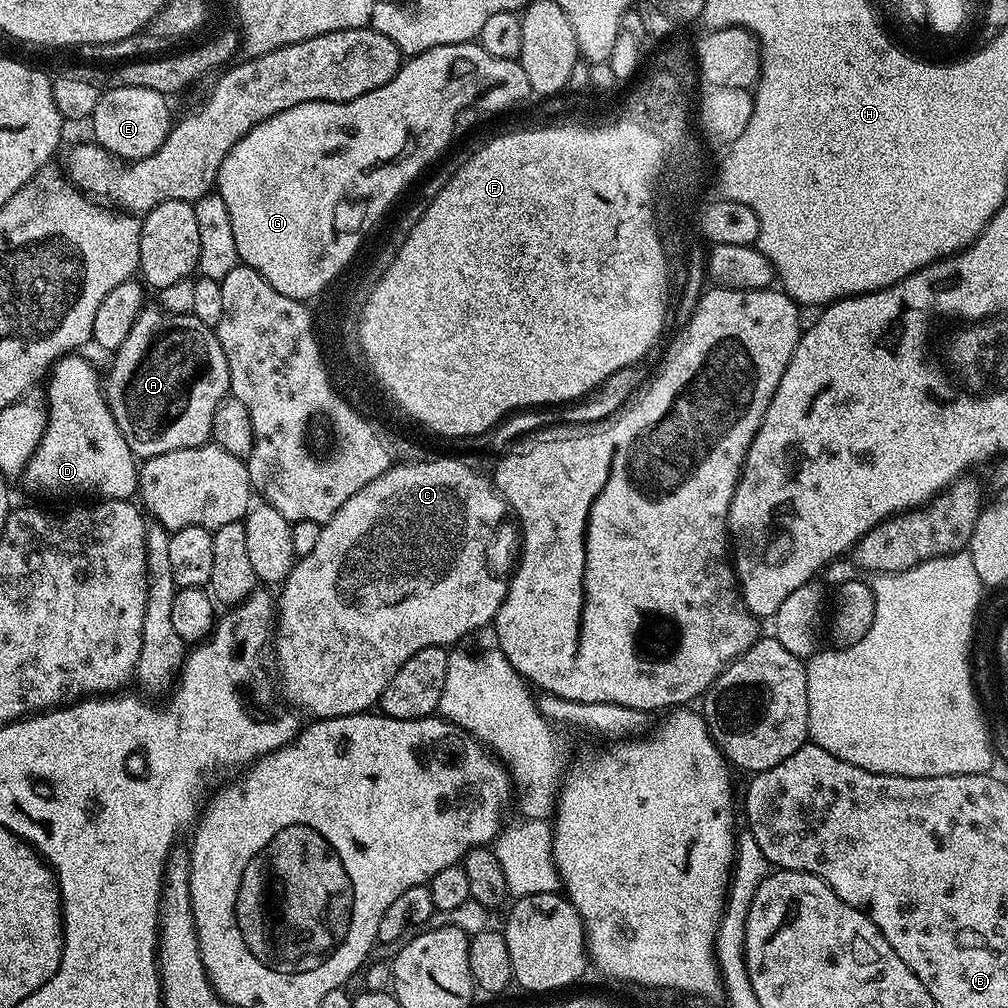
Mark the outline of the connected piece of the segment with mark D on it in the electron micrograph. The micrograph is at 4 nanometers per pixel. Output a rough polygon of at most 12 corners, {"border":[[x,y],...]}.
{"border":[[84,354],[47,377],[36,496],[132,500],[138,458]]}

